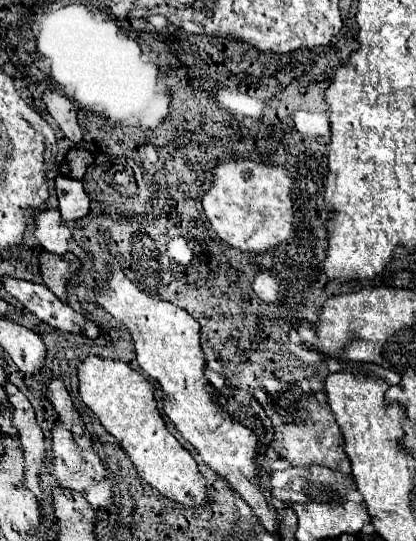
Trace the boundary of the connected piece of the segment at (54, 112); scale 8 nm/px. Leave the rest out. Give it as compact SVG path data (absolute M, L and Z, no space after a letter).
M46 91L42 95L42 101L48 109L48 113L56 119L60 131L74 143L80 143L82 141L82 131L80 131L80 125L78 125L78 119L76 119L76 107L74 103L68 99L68 97L62 97L54 91Z

